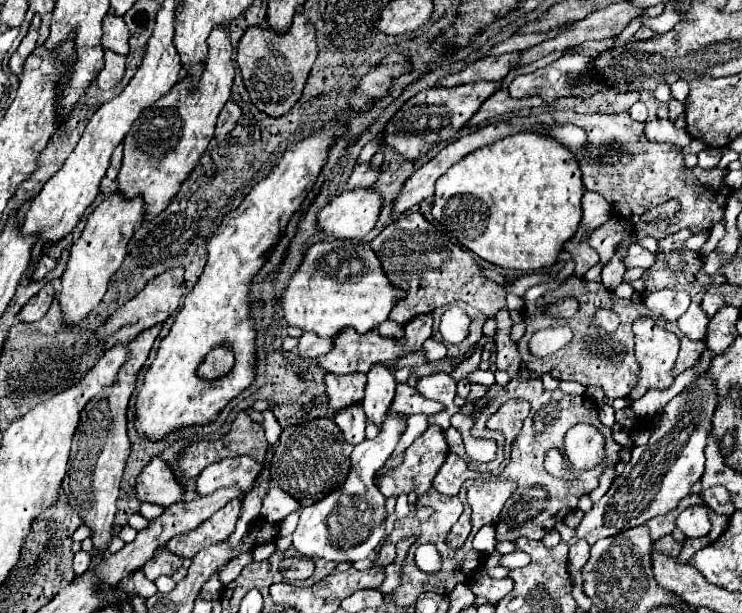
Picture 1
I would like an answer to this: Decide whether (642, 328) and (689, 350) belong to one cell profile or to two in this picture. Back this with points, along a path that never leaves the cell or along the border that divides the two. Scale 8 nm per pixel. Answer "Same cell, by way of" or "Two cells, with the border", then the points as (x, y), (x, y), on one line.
Two cells, with the border (664, 326), (667, 331), (674, 332), (680, 339), (680, 351), (673, 370), (675, 376)

